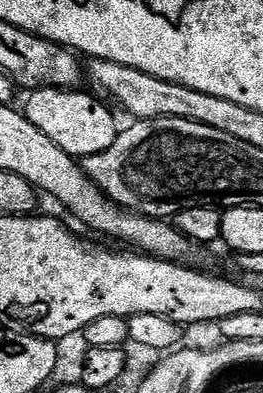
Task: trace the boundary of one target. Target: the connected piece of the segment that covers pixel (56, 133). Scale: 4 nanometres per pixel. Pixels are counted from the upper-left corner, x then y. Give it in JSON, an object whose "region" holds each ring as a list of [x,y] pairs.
{"region":[[[74,88],[35,90],[27,97],[30,99],[26,102],[24,113],[33,126],[40,128],[40,132],[52,140],[52,144],[68,152],[75,160],[85,160],[112,148],[120,123],[114,119],[115,111],[105,101],[89,92],[77,94],[78,92]]]}

